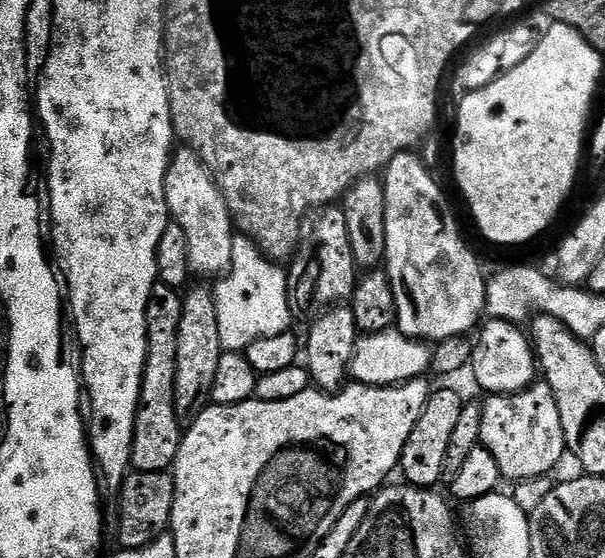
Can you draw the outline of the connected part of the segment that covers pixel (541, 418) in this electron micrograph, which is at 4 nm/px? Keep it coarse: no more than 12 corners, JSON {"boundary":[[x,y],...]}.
{"boundary":[[544,380],[482,402],[480,442],[503,479],[544,476],[567,453]]}

